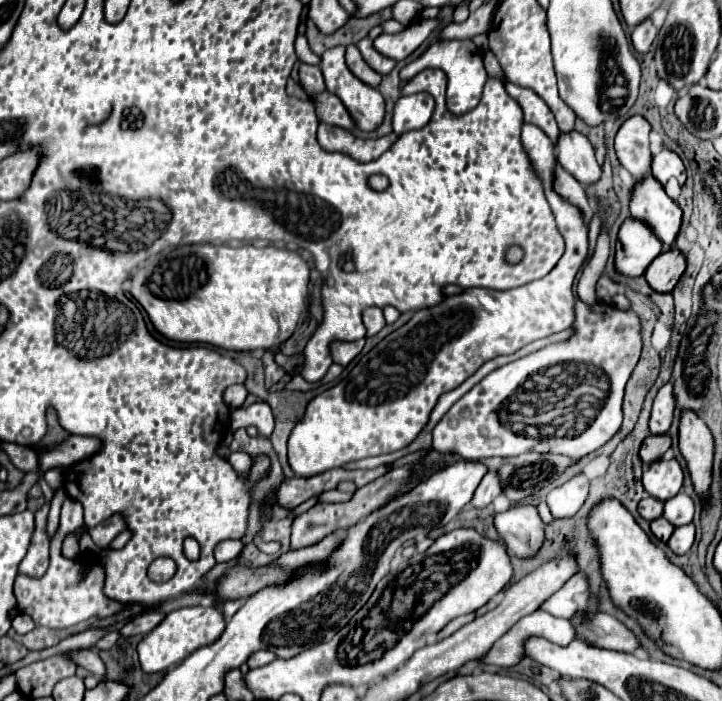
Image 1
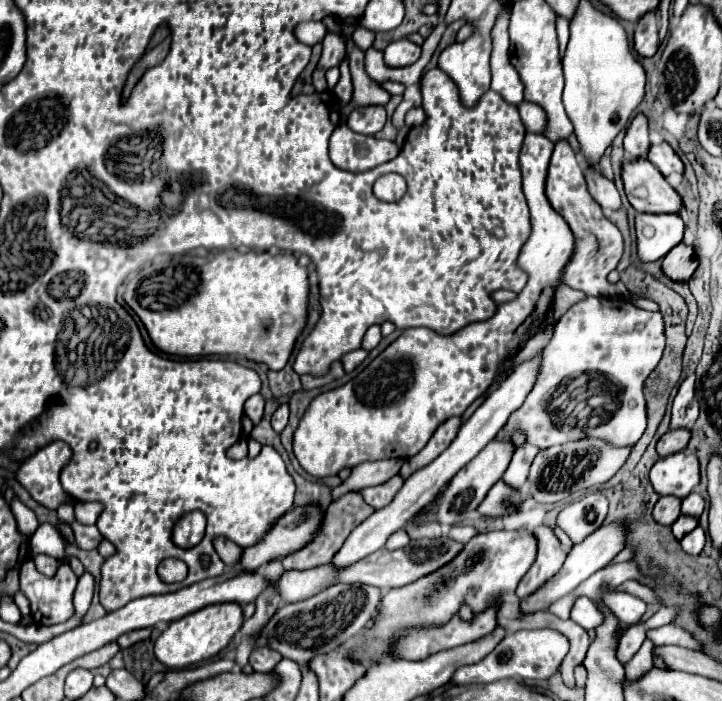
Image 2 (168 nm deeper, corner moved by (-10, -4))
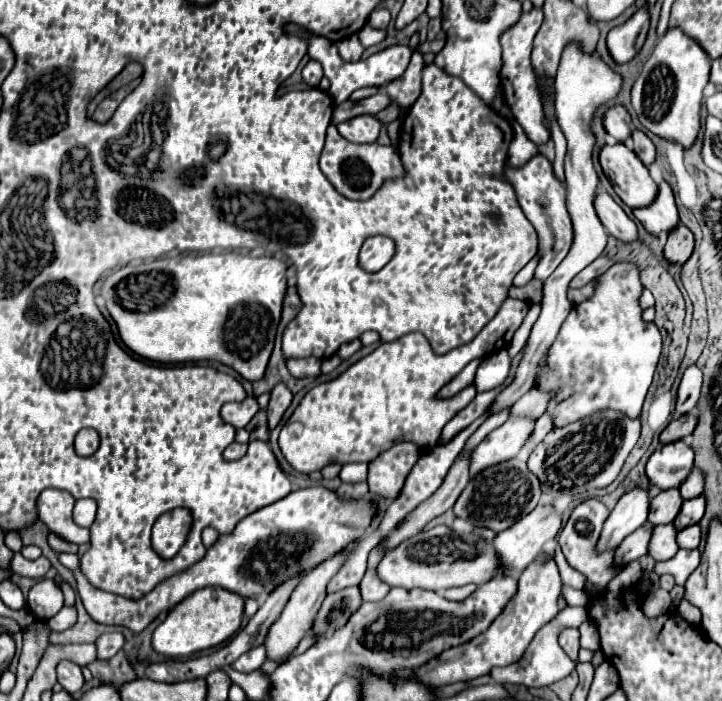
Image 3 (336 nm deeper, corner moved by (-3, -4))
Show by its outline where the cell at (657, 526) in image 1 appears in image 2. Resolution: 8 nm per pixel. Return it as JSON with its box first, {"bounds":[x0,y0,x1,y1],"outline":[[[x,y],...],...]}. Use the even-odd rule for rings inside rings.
{"bounds":[672,516,698,540],"outline":[[[680,516],[674,524],[672,524],[672,532],[674,532],[674,536],[678,538],[678,540],[682,540],[688,532],[692,532],[694,528],[698,526],[698,518],[694,518],[694,516]]]}

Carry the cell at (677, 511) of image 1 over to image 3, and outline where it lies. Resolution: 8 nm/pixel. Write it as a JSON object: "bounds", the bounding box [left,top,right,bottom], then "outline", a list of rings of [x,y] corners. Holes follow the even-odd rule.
{"bounds":[679,470,703,500],"outline":[[[693,470],[689,474],[689,478],[685,480],[685,484],[681,484],[679,492],[681,492],[683,500],[691,500],[693,496],[699,496],[703,492],[703,476],[697,470]]]}

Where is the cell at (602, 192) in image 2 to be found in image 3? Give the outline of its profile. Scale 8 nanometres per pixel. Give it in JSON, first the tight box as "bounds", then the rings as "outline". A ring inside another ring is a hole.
{"bounds":[595,192,637,242],"outline":[[[607,192],[597,194],[595,212],[611,236],[615,236],[623,242],[631,242],[637,238],[637,226]]]}

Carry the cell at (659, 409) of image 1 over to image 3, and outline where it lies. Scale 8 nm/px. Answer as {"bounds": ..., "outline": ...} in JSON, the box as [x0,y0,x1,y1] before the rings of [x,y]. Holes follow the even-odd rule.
{"bounds":[675,366,703,416],"outline":[[[689,366],[681,378],[679,384],[679,392],[677,392],[677,404],[675,404],[675,412],[679,416],[689,414],[697,400],[699,400],[699,392],[701,392],[701,382],[703,382],[703,374],[697,366]]]}

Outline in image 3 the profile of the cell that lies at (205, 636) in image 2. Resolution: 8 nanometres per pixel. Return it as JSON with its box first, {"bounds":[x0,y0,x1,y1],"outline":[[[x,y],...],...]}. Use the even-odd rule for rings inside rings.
{"bounds":[151,588,243,658],"outline":[[[201,588],[181,600],[167,618],[155,628],[151,646],[167,658],[187,658],[191,654],[215,648],[229,640],[241,626],[243,598],[223,588]]]}

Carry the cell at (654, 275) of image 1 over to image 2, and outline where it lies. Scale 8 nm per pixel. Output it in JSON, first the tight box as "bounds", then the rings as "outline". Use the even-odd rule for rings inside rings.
{"bounds":[662,242,698,282],"outline":[[[684,242],[674,246],[672,252],[664,256],[664,262],[662,262],[664,274],[676,282],[686,282],[696,268],[698,268],[698,258],[694,254],[694,248]]]}

